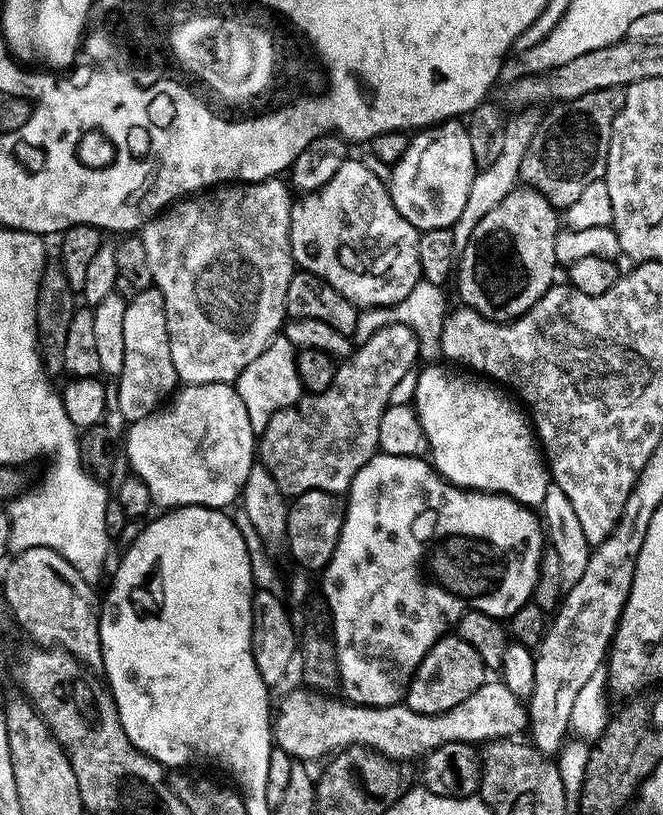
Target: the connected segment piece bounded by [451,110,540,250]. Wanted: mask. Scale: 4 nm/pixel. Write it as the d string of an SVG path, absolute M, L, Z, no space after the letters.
M528 110L517 111L513 116L516 117L513 120L511 117L504 125L506 138L498 159L491 166L477 171L476 177L472 179L470 194L466 198L466 206L462 209L462 214L458 214L456 223L451 227L457 249L462 250L466 246L474 226L478 226L478 222L482 222L482 218L486 218L486 214L490 214L490 210L494 210L494 206L498 206L498 202L502 202L502 198L506 198L506 194L510 194L520 180L522 158L526 156L526 146L530 146L530 138L534 138L538 130L540 116Z

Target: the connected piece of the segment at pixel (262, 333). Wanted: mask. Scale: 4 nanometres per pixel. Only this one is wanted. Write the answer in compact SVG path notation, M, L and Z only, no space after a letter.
M283 179L258 180L255 182L233 182L217 186L184 197L175 204L168 205L153 220L148 221L138 234L142 238L142 246L146 246L146 263L150 265L150 274L155 288L162 294L166 302L166 326L170 338L170 358L174 358L174 370L184 384L232 384L250 362L258 358L286 323L284 303L286 302L286 286L290 286L290 278L294 271L292 247L288 231L290 230L290 214L294 203L288 197L290 188Z

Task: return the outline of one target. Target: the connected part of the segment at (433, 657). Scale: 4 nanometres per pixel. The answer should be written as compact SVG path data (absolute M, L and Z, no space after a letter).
M445 634L430 646L422 662L417 665L412 681L408 684L406 703L410 710L421 712L427 716L437 716L440 712L458 706L474 690L478 690L486 682L486 669L482 658L478 658L478 650L470 646L459 634Z

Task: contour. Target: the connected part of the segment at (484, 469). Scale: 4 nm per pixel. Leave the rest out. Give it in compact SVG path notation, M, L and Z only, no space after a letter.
M440 364L419 369L421 372L416 380L416 400L414 399L414 407L428 443L427 455L432 467L455 488L470 488L474 492L496 492L500 496L509 496L519 504L525 504L527 508L539 509L546 498L550 473L529 413L520 412L521 405L515 399L512 401L507 396L509 393L491 379L481 378L468 370L457 370L455 367Z

